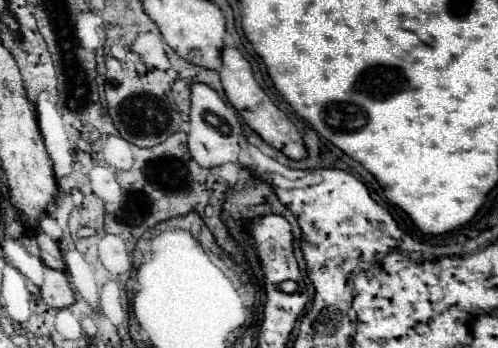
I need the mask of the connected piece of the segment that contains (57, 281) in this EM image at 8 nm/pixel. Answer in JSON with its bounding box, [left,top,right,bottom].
[40,269,74,309]

